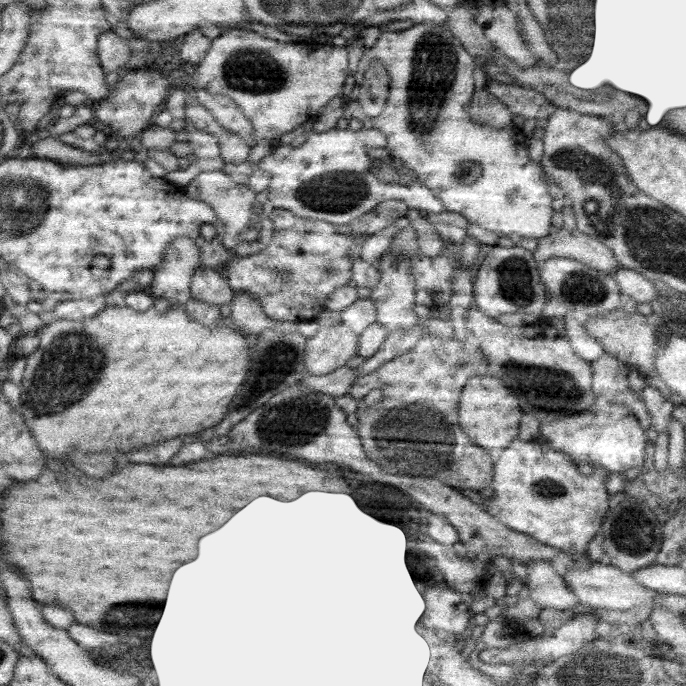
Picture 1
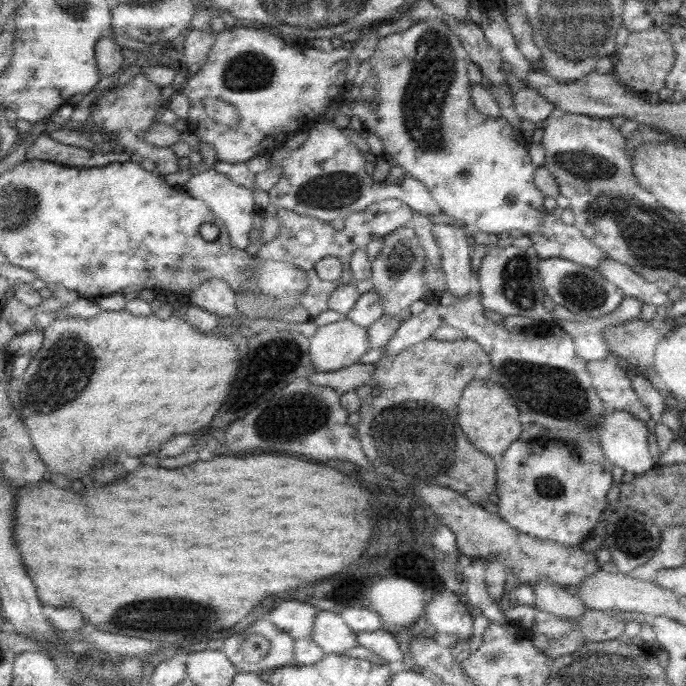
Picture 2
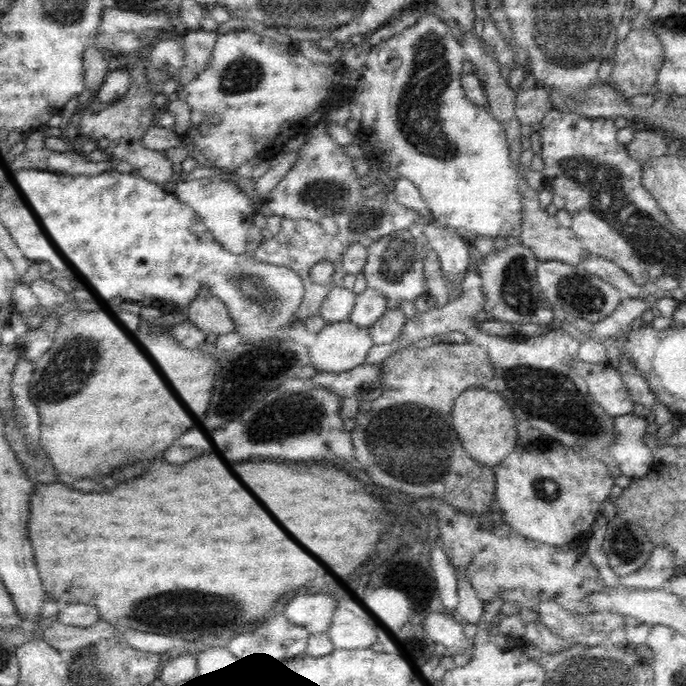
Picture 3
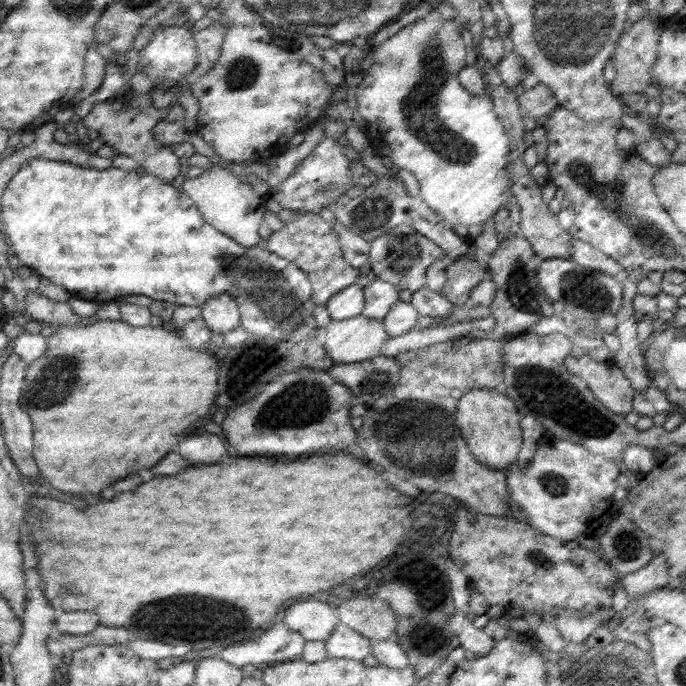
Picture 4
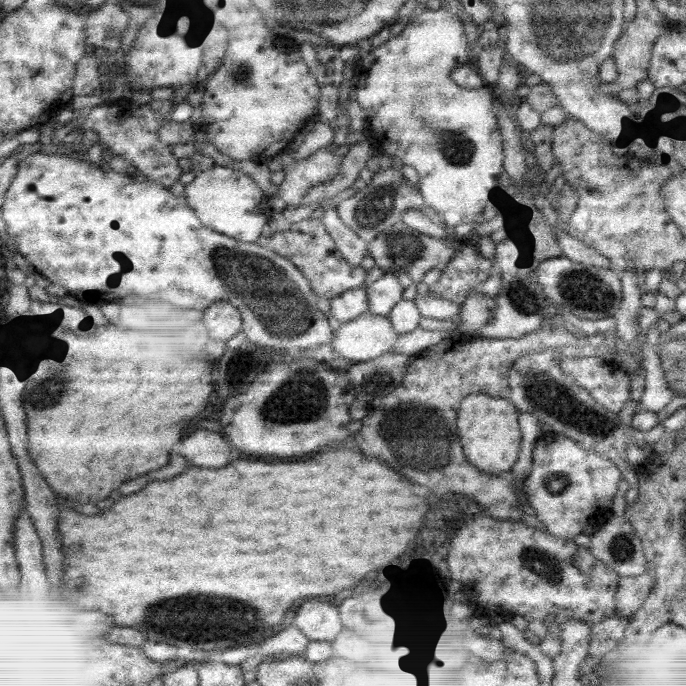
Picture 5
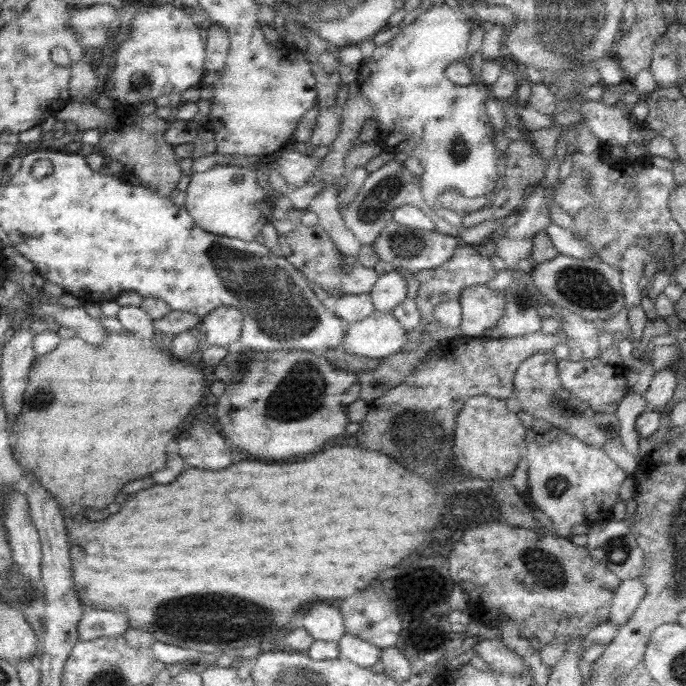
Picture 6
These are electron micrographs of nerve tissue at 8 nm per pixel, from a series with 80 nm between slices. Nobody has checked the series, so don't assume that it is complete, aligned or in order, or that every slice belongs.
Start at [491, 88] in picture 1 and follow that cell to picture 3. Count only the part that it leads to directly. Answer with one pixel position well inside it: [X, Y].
[531, 105]

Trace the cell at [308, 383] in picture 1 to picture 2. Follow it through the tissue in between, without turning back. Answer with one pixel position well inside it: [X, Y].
[349, 380]

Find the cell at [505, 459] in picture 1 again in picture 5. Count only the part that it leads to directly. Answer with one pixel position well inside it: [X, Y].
[567, 487]

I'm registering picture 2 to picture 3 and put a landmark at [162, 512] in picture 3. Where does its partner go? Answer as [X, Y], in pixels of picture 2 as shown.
[153, 519]

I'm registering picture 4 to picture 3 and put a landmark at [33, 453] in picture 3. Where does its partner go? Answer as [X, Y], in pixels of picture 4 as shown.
[24, 460]

